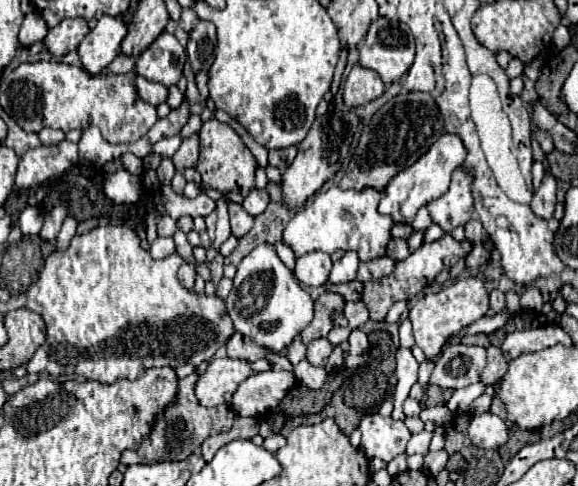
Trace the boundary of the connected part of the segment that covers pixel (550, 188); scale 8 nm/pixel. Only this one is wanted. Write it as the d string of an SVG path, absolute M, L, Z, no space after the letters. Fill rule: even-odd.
M547 169L545 177L543 177L543 183L541 183L541 187L537 189L537 193L533 195L533 201L531 201L533 213L543 217L543 219L549 219L553 215L553 211L555 211L555 205L557 205L555 195L557 195L557 179Z

